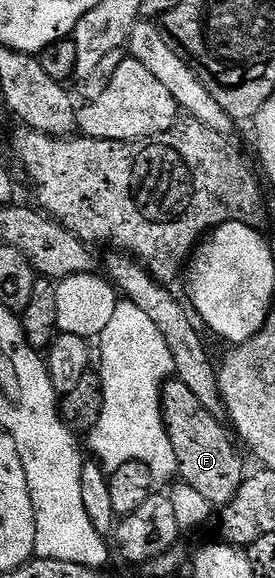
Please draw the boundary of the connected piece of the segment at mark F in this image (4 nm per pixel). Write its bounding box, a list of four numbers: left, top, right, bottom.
[161,379,245,507]

